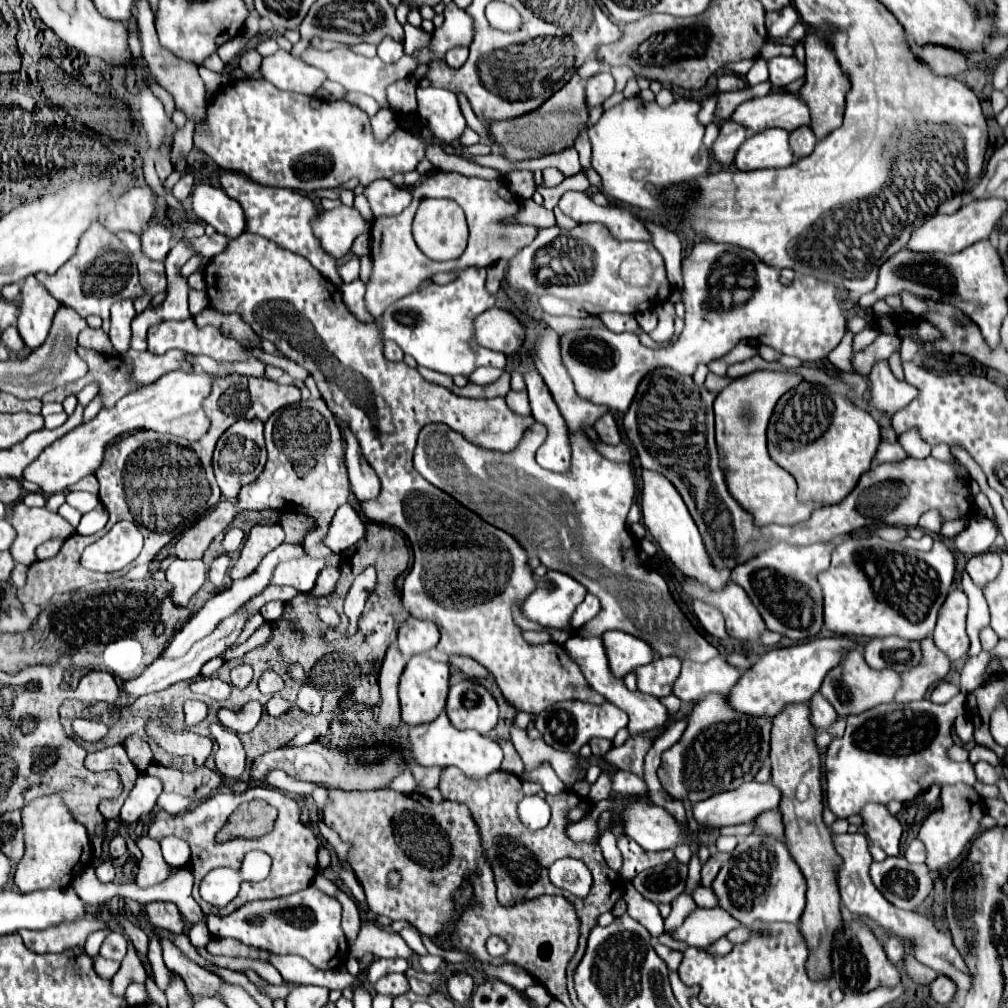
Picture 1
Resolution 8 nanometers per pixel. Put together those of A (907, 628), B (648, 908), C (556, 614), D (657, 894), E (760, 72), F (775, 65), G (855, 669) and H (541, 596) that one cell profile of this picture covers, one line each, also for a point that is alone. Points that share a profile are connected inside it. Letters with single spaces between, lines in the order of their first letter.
A
B
C H
D
E
F
G

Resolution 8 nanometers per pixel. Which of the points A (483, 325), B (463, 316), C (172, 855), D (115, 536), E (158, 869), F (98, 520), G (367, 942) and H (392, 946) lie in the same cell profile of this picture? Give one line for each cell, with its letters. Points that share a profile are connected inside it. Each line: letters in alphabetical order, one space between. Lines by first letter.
A
B
C
D
E
F
G H

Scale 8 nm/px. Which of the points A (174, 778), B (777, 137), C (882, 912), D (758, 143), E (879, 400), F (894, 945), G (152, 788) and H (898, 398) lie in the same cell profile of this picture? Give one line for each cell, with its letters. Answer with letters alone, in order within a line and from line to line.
A
B D
C
E H
F
G

